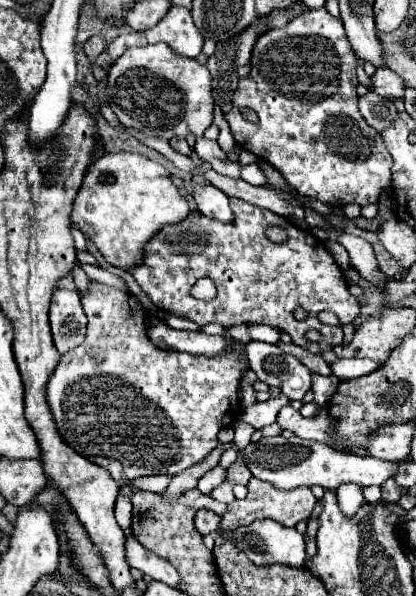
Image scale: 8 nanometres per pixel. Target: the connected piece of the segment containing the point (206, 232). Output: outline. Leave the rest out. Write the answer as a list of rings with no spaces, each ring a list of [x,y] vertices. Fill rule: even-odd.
[[[235,197],[229,201],[235,209],[235,219],[231,223],[221,223],[201,213],[187,215],[187,243],[199,243],[199,255],[171,255],[171,243],[183,243],[183,221],[163,225],[163,229],[147,243],[147,249],[143,249],[143,261],[135,269],[129,269],[141,289],[159,309],[187,317],[197,325],[217,323],[225,329],[233,325],[271,325],[289,333],[295,345],[311,353],[323,353],[341,345],[343,327],[353,323],[361,303],[349,293],[347,279],[329,255],[325,241],[319,237],[313,239],[311,231],[299,229],[289,219],[267,209],[259,209]],[[271,225],[283,227],[289,239],[281,245],[271,243],[265,237],[265,229]],[[201,277],[213,279],[217,287],[217,297],[213,301],[199,301],[189,295],[191,287]],[[297,307],[307,313],[305,319],[295,317]],[[321,311],[333,311],[339,325],[321,323],[317,317]],[[309,329],[323,333],[323,341],[309,343],[305,339],[305,331]]]

